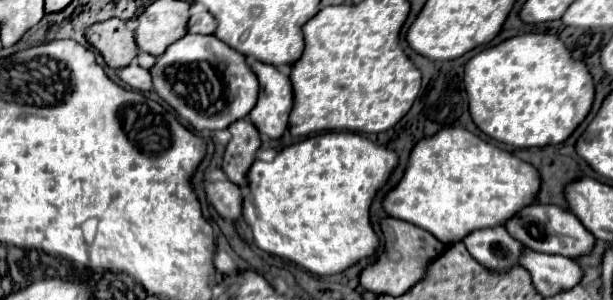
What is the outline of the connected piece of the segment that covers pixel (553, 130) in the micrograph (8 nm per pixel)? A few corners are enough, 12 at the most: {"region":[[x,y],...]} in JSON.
{"region":[[554,35],[466,63],[474,123],[514,147],[566,141],[594,81]]}

